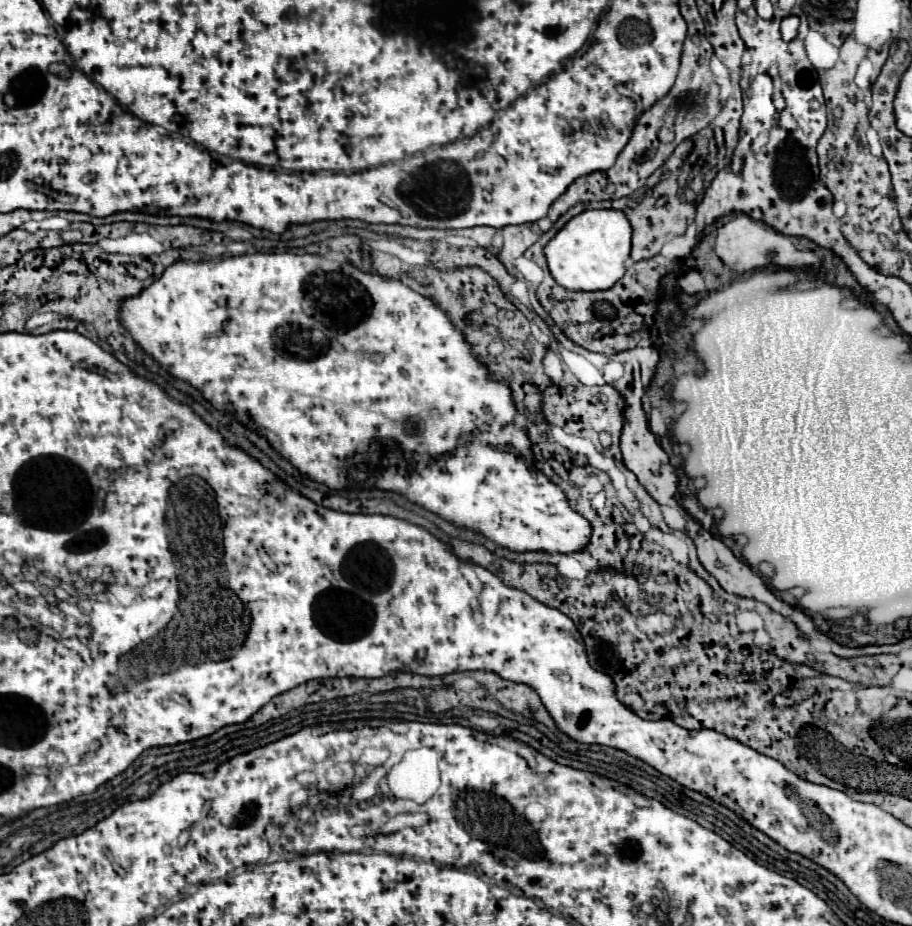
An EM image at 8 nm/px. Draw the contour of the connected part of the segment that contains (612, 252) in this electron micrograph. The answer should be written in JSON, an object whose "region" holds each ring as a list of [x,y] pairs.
{"region":[[[582,211],[572,217],[544,247],[550,275],[554,281],[572,291],[604,291],[622,279],[626,267],[624,261],[630,257],[632,229],[622,211]]]}

